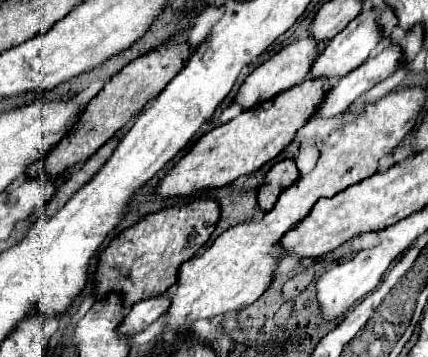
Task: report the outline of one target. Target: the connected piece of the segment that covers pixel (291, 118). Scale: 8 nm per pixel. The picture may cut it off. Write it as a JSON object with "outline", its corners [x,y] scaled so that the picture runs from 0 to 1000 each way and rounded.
{"outline":[[[713,224],[685,241],[680,252],[643,269],[638,280],[624,280],[605,291],[600,303],[563,314],[540,342],[474,375],[442,415],[442,426],[428,431],[423,448],[409,454],[409,465],[371,504],[362,527],[362,549],[367,555],[409,555],[409,549],[432,555],[479,527],[484,532],[521,527],[530,515],[544,515],[558,493],[577,493],[605,476],[619,454],[638,448],[652,426],[661,426],[661,415],[685,392],[689,370],[727,331],[764,241],[773,241],[773,230]]]}

